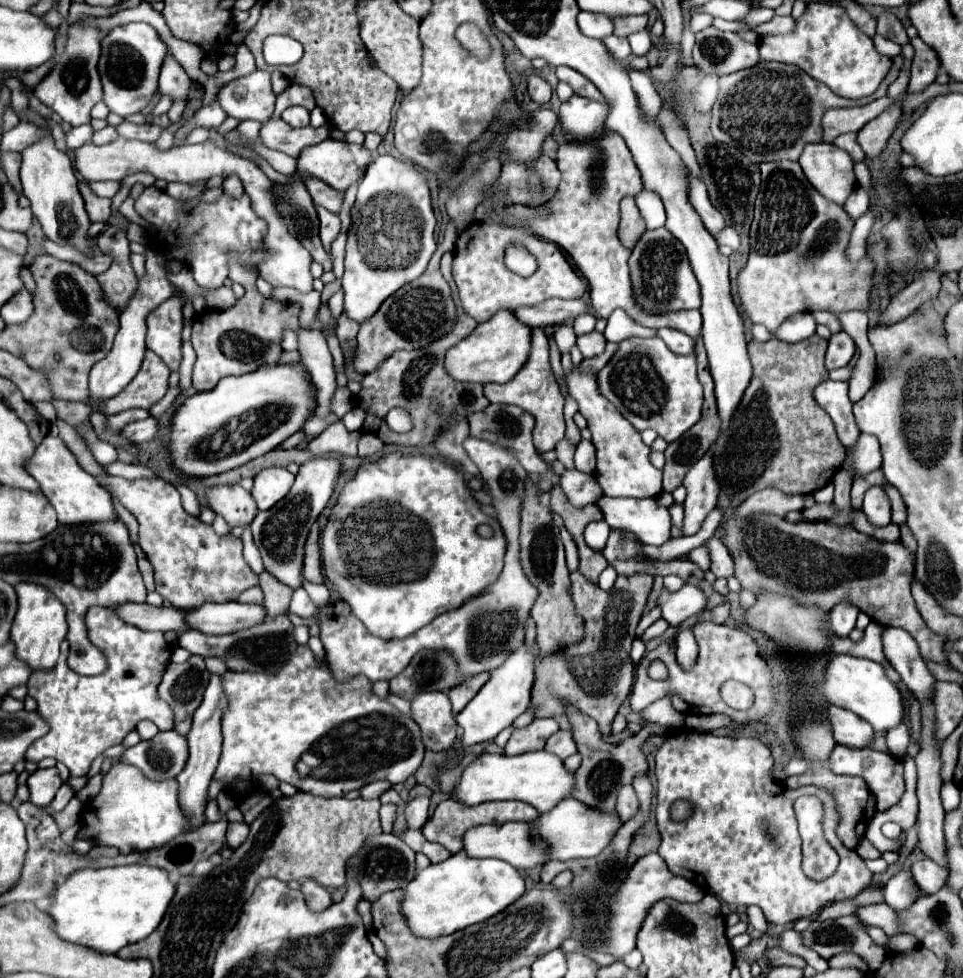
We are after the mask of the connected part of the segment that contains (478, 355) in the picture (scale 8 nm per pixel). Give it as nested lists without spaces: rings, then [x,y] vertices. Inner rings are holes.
[[[498,311],[488,323],[480,323],[472,335],[462,339],[446,355],[448,373],[460,381],[472,383],[508,383],[524,367],[530,355],[532,327],[520,323],[512,311]]]

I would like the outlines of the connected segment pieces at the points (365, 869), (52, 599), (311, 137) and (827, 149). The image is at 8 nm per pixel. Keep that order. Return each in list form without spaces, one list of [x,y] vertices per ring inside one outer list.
[[[372,835],[362,849],[356,853],[356,857],[348,859],[348,877],[354,877],[360,881],[362,891],[364,891],[364,899],[374,901],[378,899],[382,893],[394,891],[394,889],[404,889],[416,875],[414,869],[414,851],[396,835]]]
[[[18,583],[16,587],[18,595],[18,611],[12,623],[10,637],[16,645],[16,657],[26,661],[32,669],[52,669],[56,665],[56,659],[60,655],[60,643],[66,637],[68,623],[66,623],[66,609],[56,599],[56,595],[36,583]]]
[[[270,119],[262,125],[260,137],[264,139],[266,147],[282,151],[282,153],[298,159],[298,155],[304,147],[322,143],[328,137],[328,129],[326,127],[316,129],[316,127],[310,127],[310,125],[294,129],[288,123],[284,123],[282,119],[276,119],[276,121]]]
[[[808,143],[802,151],[802,169],[812,187],[826,199],[844,205],[856,189],[850,155],[830,143]]]

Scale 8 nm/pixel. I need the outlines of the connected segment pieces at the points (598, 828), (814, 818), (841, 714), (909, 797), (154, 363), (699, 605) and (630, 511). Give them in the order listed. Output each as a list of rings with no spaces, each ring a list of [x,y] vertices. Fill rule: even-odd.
[[[568,797],[560,801],[548,815],[540,815],[538,819],[538,833],[548,843],[548,857],[566,861],[576,857],[594,857],[602,853],[602,849],[614,839],[616,831],[622,827],[622,819],[618,813],[604,813],[594,807],[586,807],[582,801]]]
[[[806,795],[794,803],[794,809],[796,809],[800,837],[802,837],[802,870],[805,874],[806,869],[812,879],[816,879],[814,875],[818,875],[818,879],[826,879],[838,867],[838,854],[824,839],[822,801],[816,795]],[[813,863],[814,867],[811,869]]]
[[[826,707],[828,719],[834,727],[834,739],[838,745],[850,747],[850,749],[862,749],[868,747],[874,741],[874,729],[868,721],[860,719],[858,715],[852,715],[852,711],[844,711],[840,707]]]
[[[908,753],[902,757],[902,763],[904,763],[904,777],[906,777],[906,793],[888,811],[875,813],[874,819],[870,821],[870,824],[868,822],[868,829],[866,829],[866,835],[864,835],[869,841],[872,839],[870,842],[878,850],[880,850],[880,843],[874,843],[876,829],[880,829],[881,833],[884,821],[896,821],[896,823],[900,823],[900,827],[904,831],[908,831],[916,821],[916,811],[918,811],[918,803],[916,803],[916,765],[914,765],[914,759]]]
[[[146,351],[144,363],[132,383],[128,383],[128,387],[120,395],[116,395],[116,399],[110,399],[100,409],[106,415],[116,415],[134,407],[150,409],[168,391],[168,377],[170,371],[168,367],[164,367],[162,359],[158,355],[152,355],[152,351]]]
[[[684,585],[680,591],[670,593],[666,587],[660,593],[658,607],[662,607],[662,617],[670,623],[670,627],[678,627],[682,621],[698,615],[706,609],[706,595],[696,585]]]
[[[600,497],[598,507],[612,529],[628,529],[638,535],[640,543],[664,545],[672,537],[668,507],[658,505],[656,499]]]

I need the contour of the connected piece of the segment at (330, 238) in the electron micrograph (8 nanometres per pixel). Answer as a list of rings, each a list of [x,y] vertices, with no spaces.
[[[318,207],[318,215],[320,215],[320,239],[324,249],[330,251],[330,245],[340,233],[340,217],[330,211],[324,211],[322,207]]]

